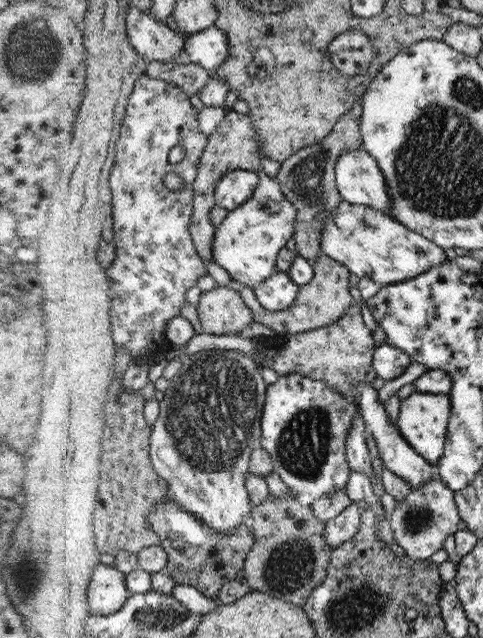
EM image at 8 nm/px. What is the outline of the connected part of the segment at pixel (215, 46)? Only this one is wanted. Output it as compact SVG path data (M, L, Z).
M217 25L203 32L191 34L186 43L186 53L195 64L216 72L228 60L230 39L225 30Z

